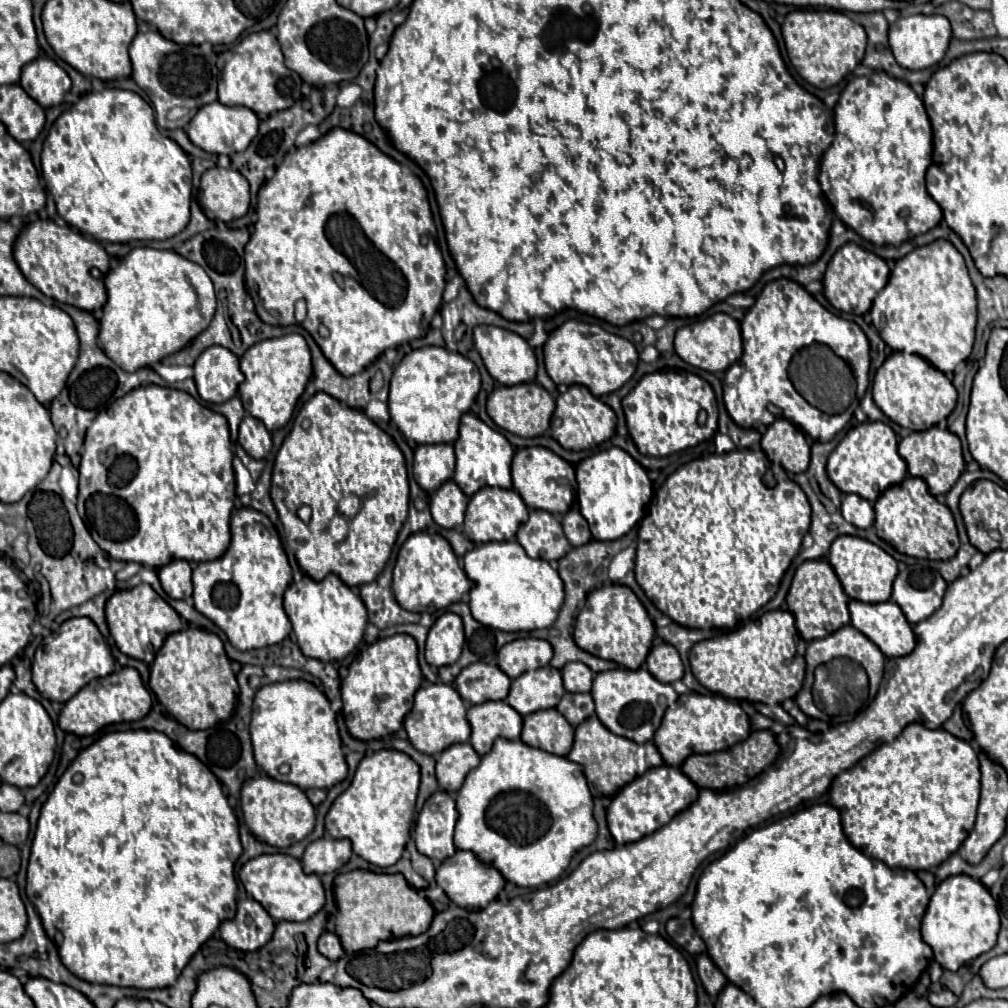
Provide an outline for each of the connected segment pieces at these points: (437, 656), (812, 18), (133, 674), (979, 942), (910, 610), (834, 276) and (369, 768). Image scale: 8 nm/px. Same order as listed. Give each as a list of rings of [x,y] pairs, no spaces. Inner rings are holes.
[[[444,612],[436,618],[426,639],[426,662],[430,666],[448,666],[460,658],[464,646],[462,618],[454,612]]]
[[[792,10],[782,24],[786,52],[796,72],[816,88],[836,86],[848,72],[862,62],[866,32],[846,14],[834,10]]]
[[[122,668],[122,670],[112,672],[104,678],[92,680],[76,696],[72,696],[60,710],[58,726],[66,732],[76,734],[76,736],[90,736],[90,734],[98,732],[102,726],[108,726],[108,724],[140,720],[148,714],[152,705],[152,696],[144,688],[140,674],[134,668]]]
[[[948,876],[942,880],[936,886],[922,918],[922,938],[934,950],[934,960],[952,972],[988,952],[996,944],[998,930],[1000,916],[996,900],[980,880],[970,876]]]
[[[900,566],[894,580],[892,602],[896,602],[910,624],[928,618],[942,604],[946,582],[940,572],[926,566]]]
[[[848,242],[842,248],[838,248],[838,252],[828,262],[824,282],[822,282],[824,284],[824,296],[828,298],[828,302],[836,310],[864,314],[870,310],[874,296],[886,286],[888,274],[890,274],[890,268],[886,266],[886,262],[880,256],[864,250],[862,246],[858,246],[854,242]]]
[[[378,750],[364,756],[350,786],[334,800],[326,814],[326,830],[332,838],[348,838],[352,850],[374,866],[392,866],[402,856],[410,838],[414,804],[420,784],[420,766],[404,752]]]

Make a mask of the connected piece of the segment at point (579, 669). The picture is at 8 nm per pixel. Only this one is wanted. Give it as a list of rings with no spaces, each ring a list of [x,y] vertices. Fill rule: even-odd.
[[[572,662],[562,668],[562,678],[568,692],[590,692],[594,672],[584,662]]]

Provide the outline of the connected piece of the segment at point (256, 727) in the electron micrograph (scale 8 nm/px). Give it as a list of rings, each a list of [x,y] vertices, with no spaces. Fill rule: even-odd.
[[[286,680],[286,682],[274,682],[268,686],[262,686],[254,696],[252,706],[252,722],[250,722],[250,736],[254,746],[254,758],[256,764],[262,766],[262,770],[280,782],[290,782],[300,786],[302,790],[308,788],[330,788],[338,782],[342,782],[348,776],[348,766],[342,752],[342,742],[338,736],[336,726],[336,714],[330,708],[330,700],[324,692],[320,692],[314,684],[306,680]],[[280,764],[290,764],[290,774],[280,774]]]

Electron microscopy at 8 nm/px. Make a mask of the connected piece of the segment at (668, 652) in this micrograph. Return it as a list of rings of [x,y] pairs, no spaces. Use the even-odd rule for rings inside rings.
[[[658,642],[650,650],[646,658],[646,668],[648,672],[652,672],[652,676],[656,676],[660,682],[666,682],[666,684],[680,680],[684,674],[680,654],[676,652],[676,648],[672,648],[672,644],[666,644],[666,642]]]

